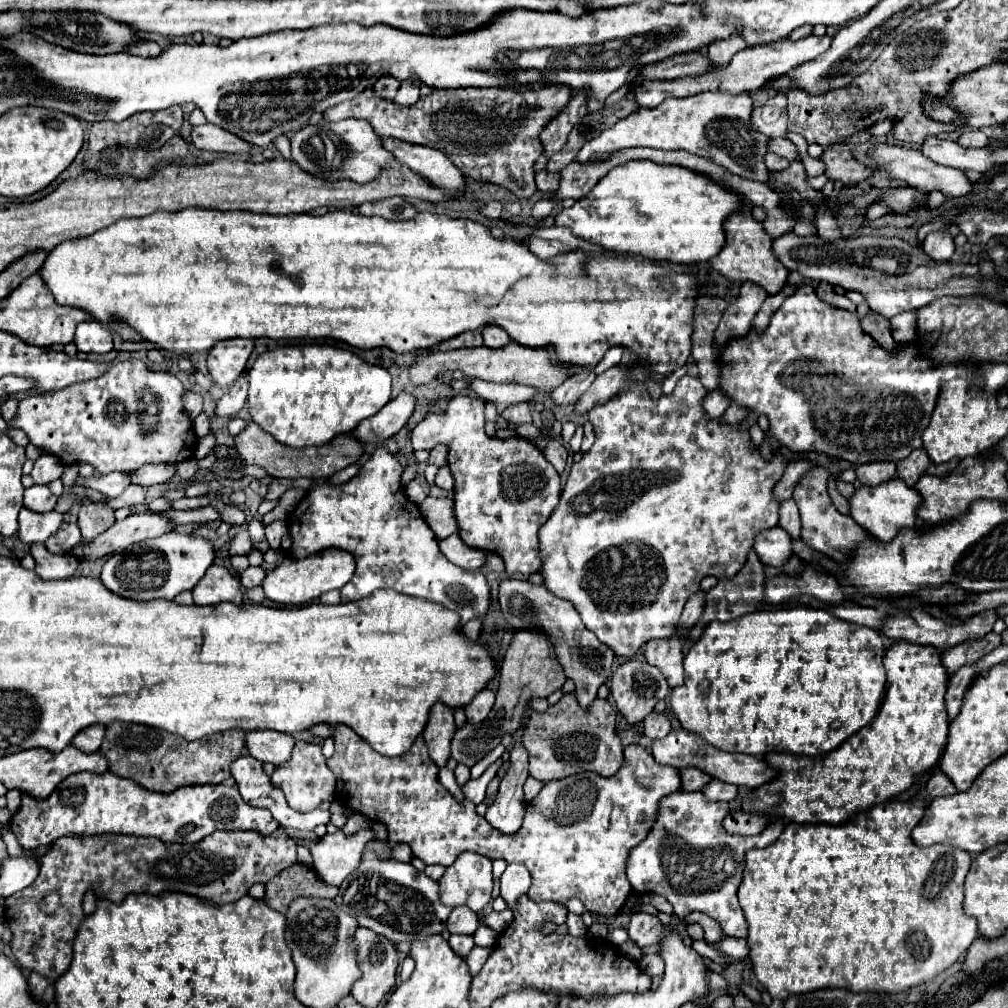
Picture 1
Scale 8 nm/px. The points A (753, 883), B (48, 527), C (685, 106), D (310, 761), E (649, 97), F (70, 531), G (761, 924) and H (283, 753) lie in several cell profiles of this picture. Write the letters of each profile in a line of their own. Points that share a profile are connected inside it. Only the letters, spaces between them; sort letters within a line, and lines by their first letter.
A G
B
C
D
E
F
H

